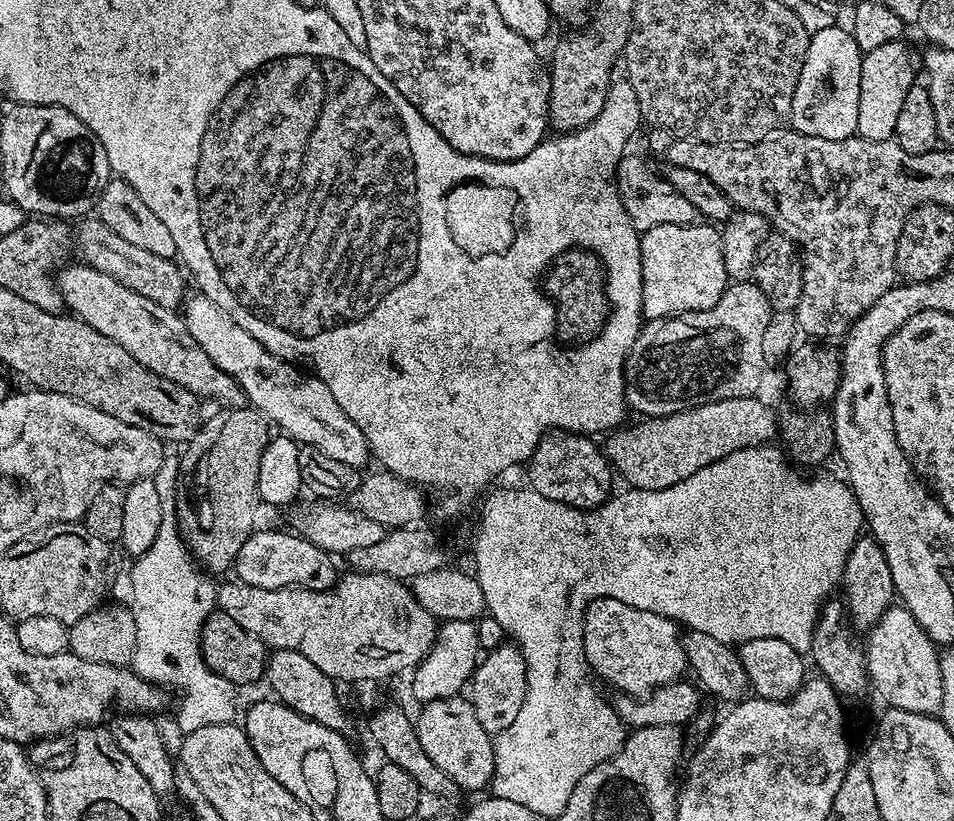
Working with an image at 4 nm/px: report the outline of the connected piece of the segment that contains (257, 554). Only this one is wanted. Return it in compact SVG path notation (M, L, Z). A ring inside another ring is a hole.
M253 531L242 542L234 565L235 579L255 588L286 588L289 586L311 586L316 590L331 589L333 557L314 546L305 536L288 532Z

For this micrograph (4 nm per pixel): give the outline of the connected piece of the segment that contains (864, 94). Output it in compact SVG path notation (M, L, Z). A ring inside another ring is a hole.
M888 38L873 43L863 53L860 62L860 81L858 82L858 126L856 135L867 140L891 140L898 126L898 113L906 90L914 86L916 72L912 69L912 52L900 38Z

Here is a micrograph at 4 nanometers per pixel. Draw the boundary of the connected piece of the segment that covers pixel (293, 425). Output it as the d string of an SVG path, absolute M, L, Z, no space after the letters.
M275 360L264 372L266 378L260 376L258 380L243 380L239 384L239 390L249 405L258 400L258 394L264 394L264 405L259 411L263 412L269 421L277 420L280 423L281 433L291 436L301 445L322 450L324 454L337 459L338 462L362 468L368 460L368 454L370 458L368 439L360 440L364 429L348 418L324 382L314 374L297 370L279 360Z

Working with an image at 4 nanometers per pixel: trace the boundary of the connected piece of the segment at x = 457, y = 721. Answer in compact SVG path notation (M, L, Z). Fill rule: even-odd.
M457 694L427 701L414 723L418 742L427 757L468 793L476 792L479 788L487 789L491 783L494 766L493 737L482 730L482 722L478 722L478 714L474 714L471 699L464 697L463 700L462 696Z

